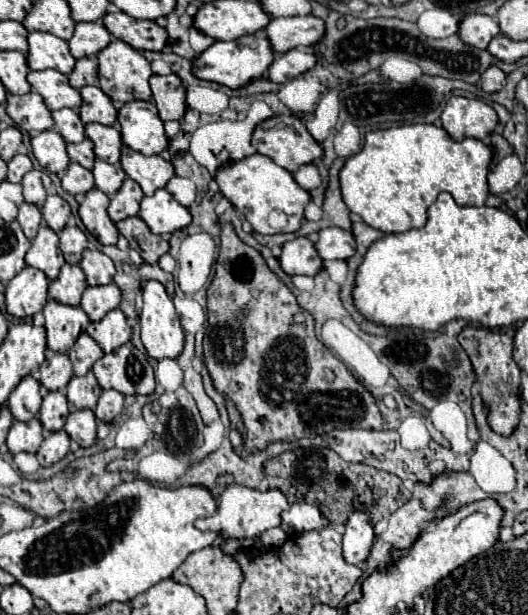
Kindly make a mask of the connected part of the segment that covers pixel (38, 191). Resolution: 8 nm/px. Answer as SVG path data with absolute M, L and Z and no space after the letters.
M32 169L32 171L28 171L26 175L24 175L24 179L22 179L22 189L24 189L24 199L26 201L30 201L30 203L36 203L38 207L42 207L44 205L44 201L46 201L46 185L44 185L44 181L42 181L42 171L38 171L38 169Z

